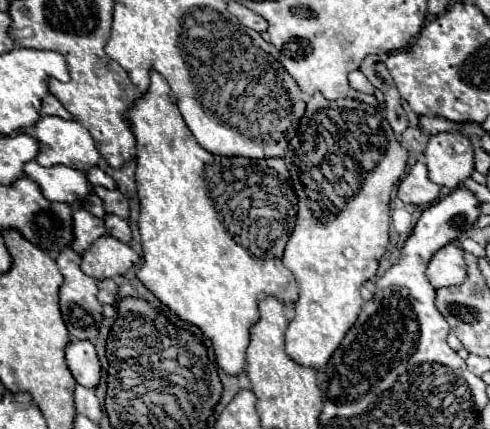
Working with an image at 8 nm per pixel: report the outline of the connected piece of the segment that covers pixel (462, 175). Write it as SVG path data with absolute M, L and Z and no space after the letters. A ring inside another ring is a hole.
M437 133L425 149L425 165L433 183L457 189L473 173L473 145L461 133Z

